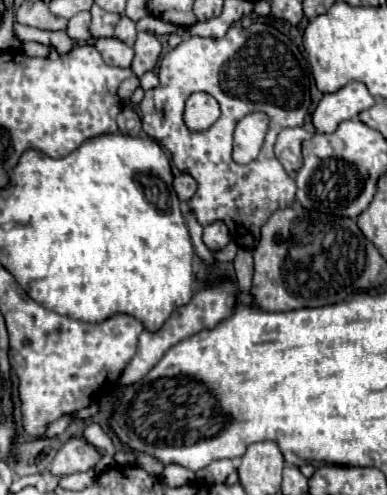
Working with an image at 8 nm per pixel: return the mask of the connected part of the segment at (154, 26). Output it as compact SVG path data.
M144 16L136 22L136 28L138 28L138 32L152 32L152 34L160 36L160 34L172 34L178 26L168 24L160 18L154 18L154 16Z

